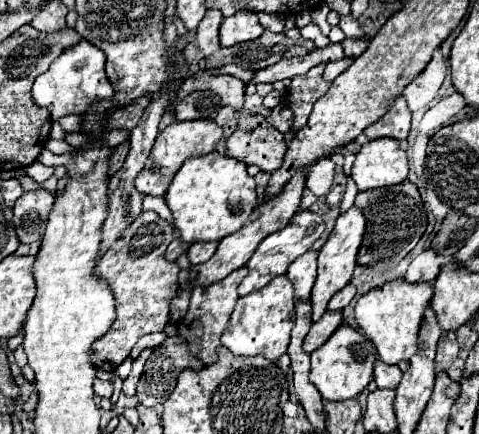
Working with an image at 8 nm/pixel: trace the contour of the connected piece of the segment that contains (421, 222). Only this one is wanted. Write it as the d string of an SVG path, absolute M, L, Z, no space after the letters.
M408 180L390 188L358 192L356 206L364 208L366 212L366 234L358 252L358 264L378 272L394 268L416 246L428 224L418 188Z

